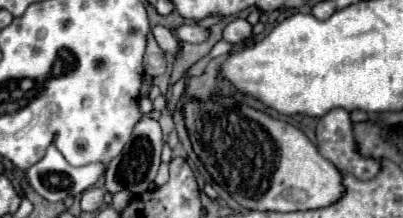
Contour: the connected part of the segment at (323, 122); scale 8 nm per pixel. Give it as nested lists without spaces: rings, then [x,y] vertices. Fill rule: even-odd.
[[[334,108],[318,120],[316,140],[320,154],[330,160],[340,172],[352,172],[360,180],[370,180],[380,172],[380,162],[372,158],[362,158],[356,152],[352,122],[346,110]]]

